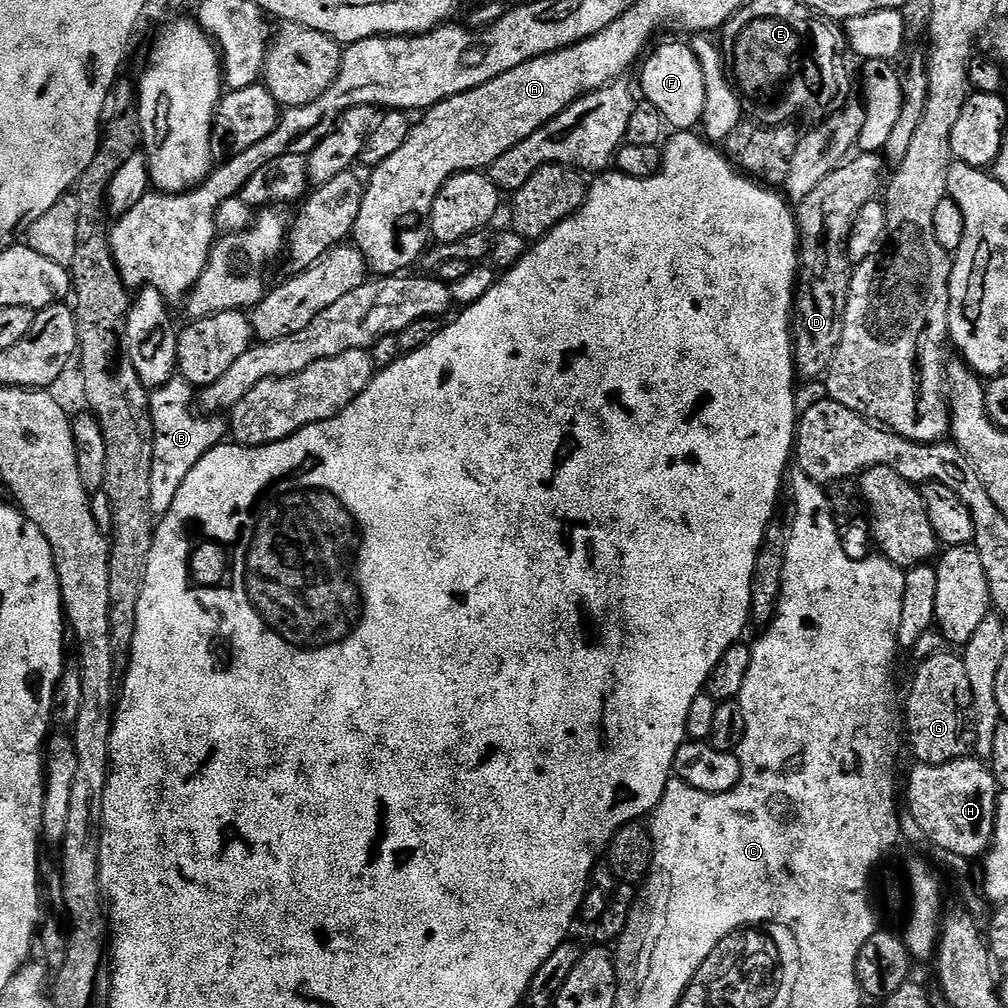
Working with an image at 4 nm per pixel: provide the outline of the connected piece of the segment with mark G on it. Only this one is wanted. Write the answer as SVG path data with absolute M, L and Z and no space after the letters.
M939 650L919 661L920 669L912 680L908 701L904 704L904 720L908 723L908 744L915 758L922 764L945 764L951 760L963 760L973 751L976 743L976 719L972 711L970 678L966 678L966 666L959 655Z

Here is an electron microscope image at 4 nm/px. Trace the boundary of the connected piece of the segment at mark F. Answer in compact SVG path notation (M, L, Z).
M687 43L664 44L652 57L650 56L643 61L644 69L640 72L640 88L644 91L643 99L657 108L663 116L665 125L672 127L673 124L673 129L676 130L695 129L695 124L697 127L704 119L704 107L706 106L706 88L705 83L702 82L702 66L698 58Z

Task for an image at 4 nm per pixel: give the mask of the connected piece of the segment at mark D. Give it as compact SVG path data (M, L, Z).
M874 152L853 155L826 174L826 178L814 186L814 191L795 205L800 267L792 297L792 363L797 377L823 377L838 350L850 279L846 245L858 210L881 195L880 175L884 172L884 164L885 157Z

